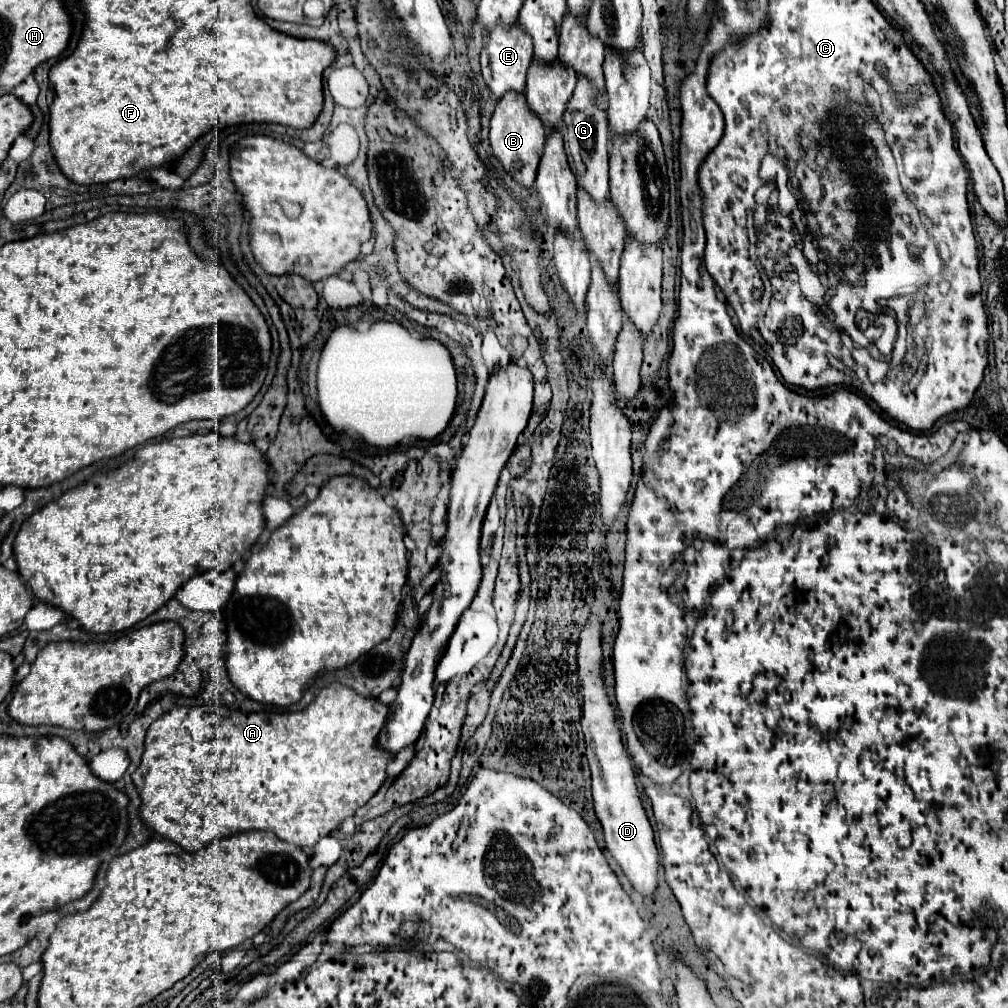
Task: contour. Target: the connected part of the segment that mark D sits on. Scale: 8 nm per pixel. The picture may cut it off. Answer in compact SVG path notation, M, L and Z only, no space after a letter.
M595 616L589 618L589 624L581 632L579 640L579 692L583 700L581 726L587 744L587 760L591 768L591 790L595 814L605 832L605 844L611 856L621 866L625 878L631 886L645 898L655 898L659 888L659 852L653 840L653 828L639 800L635 786L635 772L631 760L621 744L621 732L615 724L615 710L609 704L609 698L601 680L601 634L599 622Z

